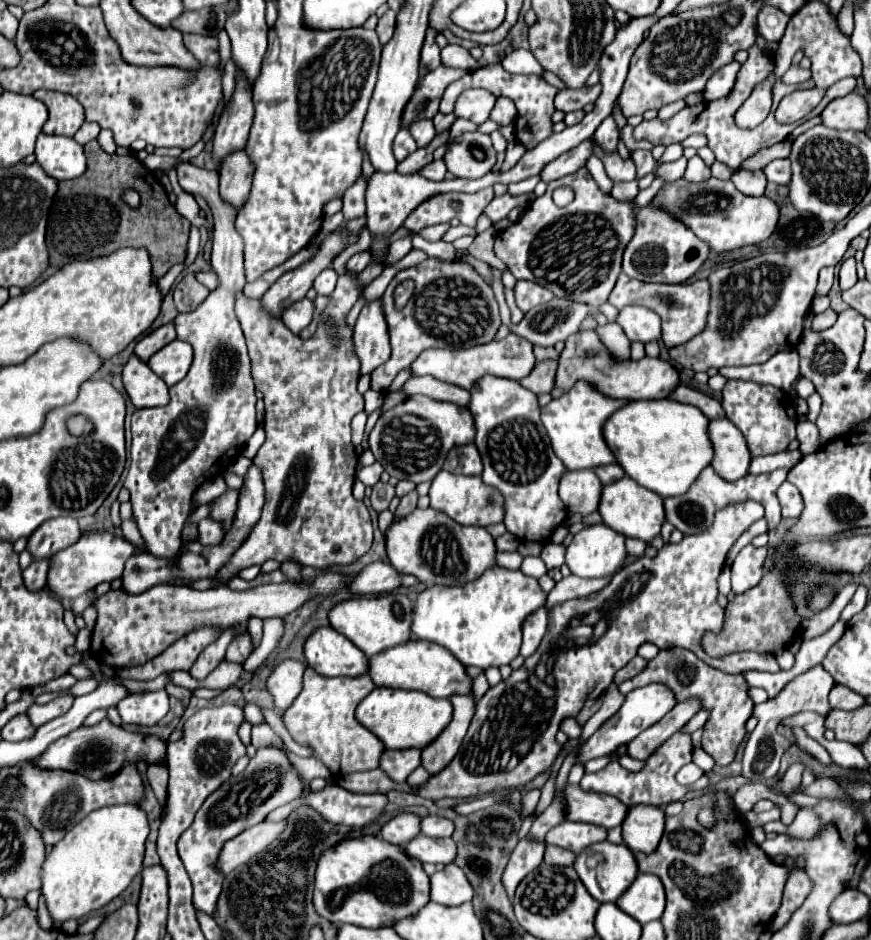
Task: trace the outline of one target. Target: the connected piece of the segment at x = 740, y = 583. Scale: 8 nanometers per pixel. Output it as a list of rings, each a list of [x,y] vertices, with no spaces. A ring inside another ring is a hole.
[[[746,545],[732,563],[732,593],[740,595],[754,589],[764,577],[766,547]]]

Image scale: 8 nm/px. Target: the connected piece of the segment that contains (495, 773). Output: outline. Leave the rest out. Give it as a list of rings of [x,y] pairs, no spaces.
[[[740,501],[730,503],[724,509],[716,511],[714,525],[698,535],[684,535],[684,539],[676,545],[664,545],[654,559],[642,557],[636,563],[628,565],[626,569],[618,571],[612,583],[584,599],[572,599],[564,601],[548,611],[548,631],[536,649],[534,655],[530,655],[524,665],[506,681],[500,681],[498,685],[490,687],[484,697],[476,705],[476,715],[470,723],[470,729],[456,753],[456,757],[436,775],[430,775],[430,779],[418,787],[412,787],[410,783],[396,783],[392,781],[382,769],[362,771],[362,773],[348,773],[338,779],[338,785],[342,785],[348,791],[356,793],[388,793],[388,791],[402,791],[412,793],[424,799],[442,799],[442,797],[480,797],[486,793],[506,793],[516,789],[522,783],[532,781],[536,775],[548,771],[558,753],[562,751],[562,745],[556,741],[556,733],[560,729],[560,723],[568,717],[576,717],[584,703],[588,699],[600,697],[606,687],[612,683],[614,673],[622,669],[636,653],[642,643],[654,643],[658,649],[670,649],[670,647],[684,647],[696,653],[698,659],[702,659],[706,665],[724,671],[724,673],[746,673],[746,671],[768,671],[776,673],[780,671],[776,659],[770,653],[756,653],[756,651],[742,651],[732,653],[722,659],[708,657],[702,647],[702,635],[706,631],[718,633],[724,621],[724,609],[718,605],[718,575],[722,573],[726,553],[736,543],[736,539],[760,517],[764,517],[764,507],[758,501]]]

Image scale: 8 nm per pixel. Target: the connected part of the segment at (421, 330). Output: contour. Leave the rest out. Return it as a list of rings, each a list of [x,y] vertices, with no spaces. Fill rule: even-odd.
[[[426,259],[416,267],[400,271],[384,293],[384,313],[388,317],[392,355],[386,363],[372,371],[372,389],[386,393],[394,377],[402,369],[410,367],[412,361],[426,349],[464,349],[490,343],[496,337],[502,321],[498,309],[492,309],[492,305],[484,305],[486,299],[490,299],[490,295],[486,295],[486,279],[482,279],[482,275],[478,275],[476,269],[466,261]],[[406,279],[414,281],[414,295],[410,297],[404,309],[396,309],[394,289]]]

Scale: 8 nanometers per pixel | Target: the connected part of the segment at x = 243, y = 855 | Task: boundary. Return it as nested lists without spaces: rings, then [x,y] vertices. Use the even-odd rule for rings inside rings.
[[[286,819],[284,821],[262,821],[250,829],[246,829],[244,833],[240,833],[238,837],[230,839],[222,853],[220,853],[220,861],[218,861],[218,869],[226,875],[232,869],[236,869],[238,865],[250,861],[254,855],[258,855],[260,851],[264,851],[268,845],[272,845],[286,829]]]

